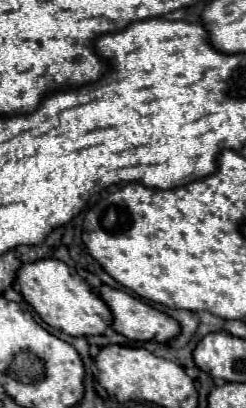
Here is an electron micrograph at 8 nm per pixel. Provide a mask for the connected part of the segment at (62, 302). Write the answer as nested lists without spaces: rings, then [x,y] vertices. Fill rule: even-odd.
[[[41,259],[21,265],[17,271],[17,285],[19,293],[29,305],[33,305],[37,315],[43,317],[49,327],[67,335],[101,335],[113,321],[109,307],[91,291],[85,279],[81,279],[75,271],[71,275],[71,269],[63,261]]]

